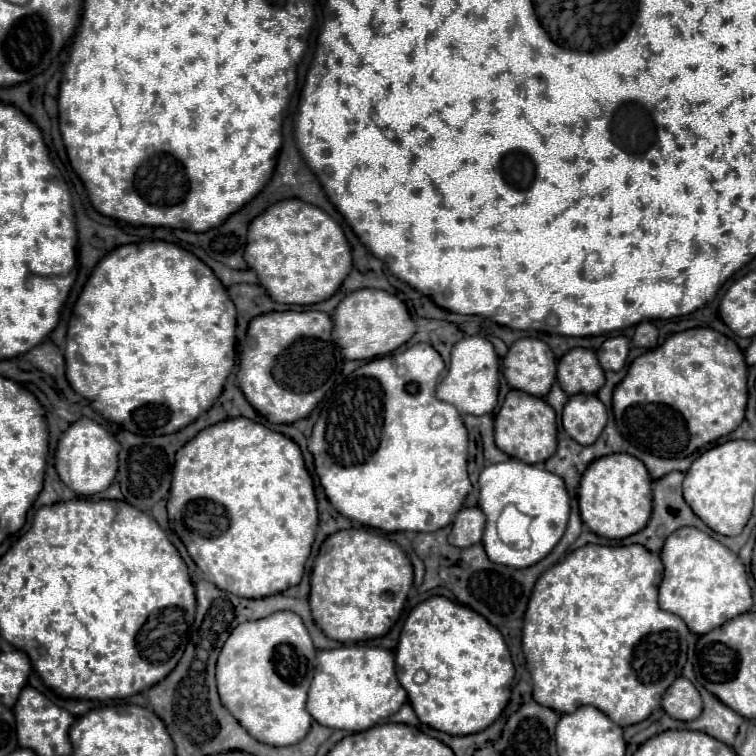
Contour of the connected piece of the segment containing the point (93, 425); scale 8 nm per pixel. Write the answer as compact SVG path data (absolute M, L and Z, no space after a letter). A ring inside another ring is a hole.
M81 418L69 426L69 430L61 436L57 452L55 452L55 468L65 486L81 496L93 496L109 488L117 474L117 454L119 442L111 436L101 424Z

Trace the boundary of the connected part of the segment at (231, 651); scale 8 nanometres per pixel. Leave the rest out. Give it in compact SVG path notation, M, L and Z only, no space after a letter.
M275 612L267 618L239 624L229 634L217 660L217 688L223 706L263 744L291 746L301 742L313 722L305 702L315 652L303 620L293 612Z

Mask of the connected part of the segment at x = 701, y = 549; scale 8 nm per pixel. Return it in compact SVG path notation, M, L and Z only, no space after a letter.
M695 528L675 530L675 534L665 540L661 560L665 572L659 586L659 606L661 610L683 618L691 632L699 636L707 634L715 626L721 626L723 622L753 608L751 586L747 582L743 562L737 554L713 540L709 534Z

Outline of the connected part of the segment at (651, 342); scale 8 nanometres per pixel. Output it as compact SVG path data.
M641 322L635 328L633 346L637 346L637 348L655 348L657 346L657 328L651 322Z

